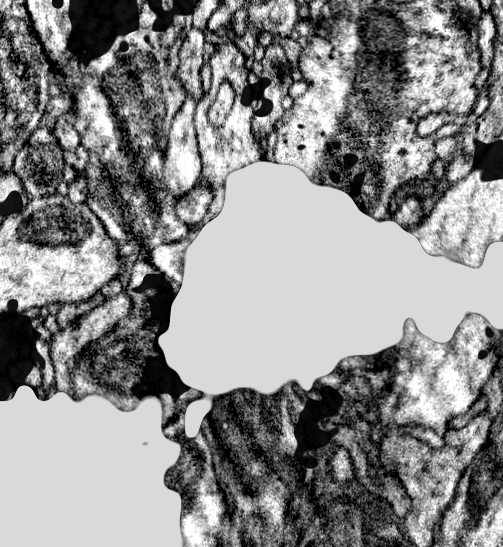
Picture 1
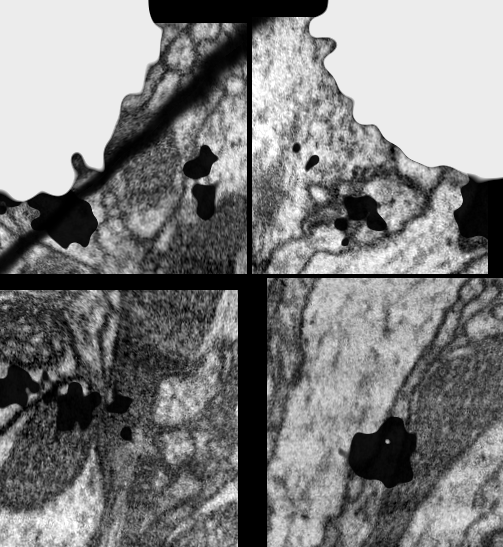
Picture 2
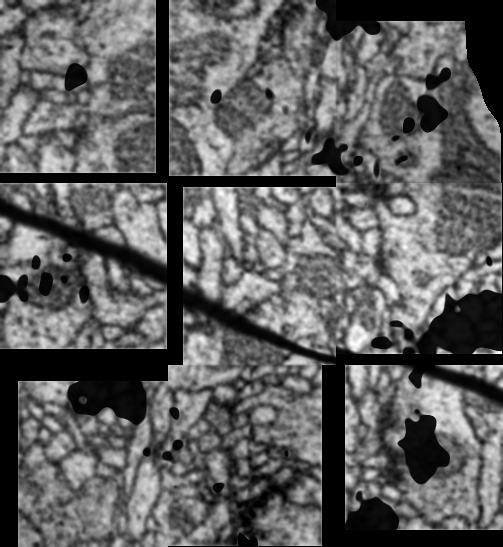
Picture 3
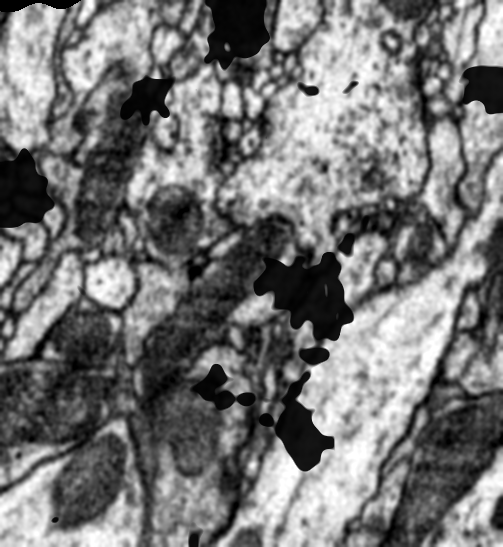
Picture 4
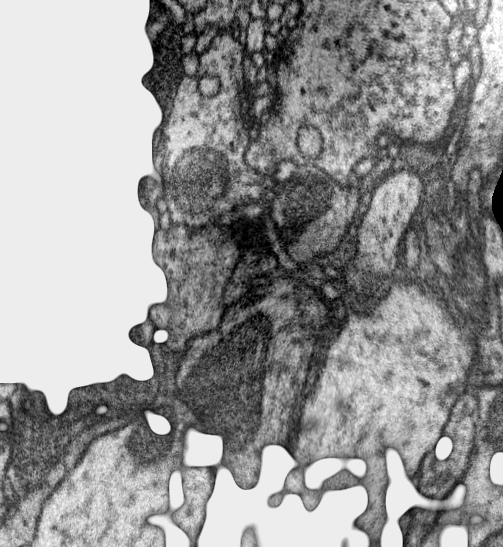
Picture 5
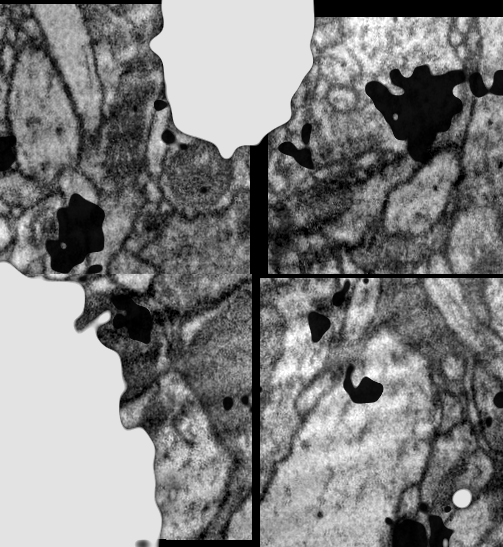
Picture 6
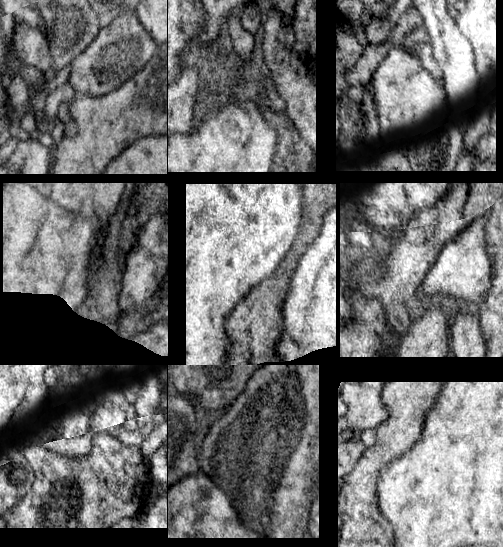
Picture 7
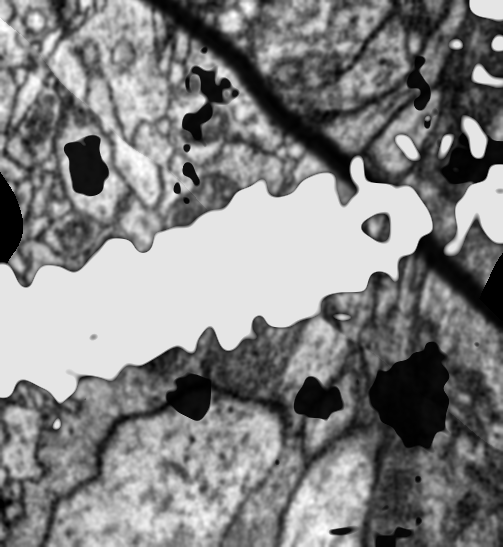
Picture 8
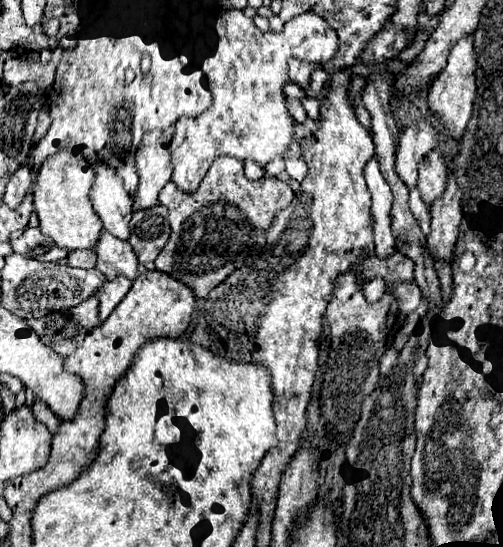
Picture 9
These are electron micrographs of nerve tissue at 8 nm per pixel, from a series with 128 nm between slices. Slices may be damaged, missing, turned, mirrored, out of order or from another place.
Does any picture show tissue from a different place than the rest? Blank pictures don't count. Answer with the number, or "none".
3

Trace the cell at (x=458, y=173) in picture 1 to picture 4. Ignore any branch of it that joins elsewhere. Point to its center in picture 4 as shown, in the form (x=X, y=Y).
(x=387, y=270)

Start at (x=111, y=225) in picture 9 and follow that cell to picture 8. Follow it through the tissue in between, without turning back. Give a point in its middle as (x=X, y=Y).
(x=132, y=160)

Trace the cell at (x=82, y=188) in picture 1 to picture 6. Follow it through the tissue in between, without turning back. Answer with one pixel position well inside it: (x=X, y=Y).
(x=41, y=228)

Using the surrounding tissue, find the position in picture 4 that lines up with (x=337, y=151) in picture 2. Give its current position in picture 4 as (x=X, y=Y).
(x=374, y=181)

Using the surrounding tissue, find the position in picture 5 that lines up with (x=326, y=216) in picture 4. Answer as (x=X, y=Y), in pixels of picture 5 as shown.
(x=356, y=175)

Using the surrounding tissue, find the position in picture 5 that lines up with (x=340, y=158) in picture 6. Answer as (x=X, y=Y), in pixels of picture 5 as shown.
(x=327, y=143)

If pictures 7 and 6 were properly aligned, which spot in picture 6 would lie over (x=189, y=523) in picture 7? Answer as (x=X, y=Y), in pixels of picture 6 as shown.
(x=171, y=418)

